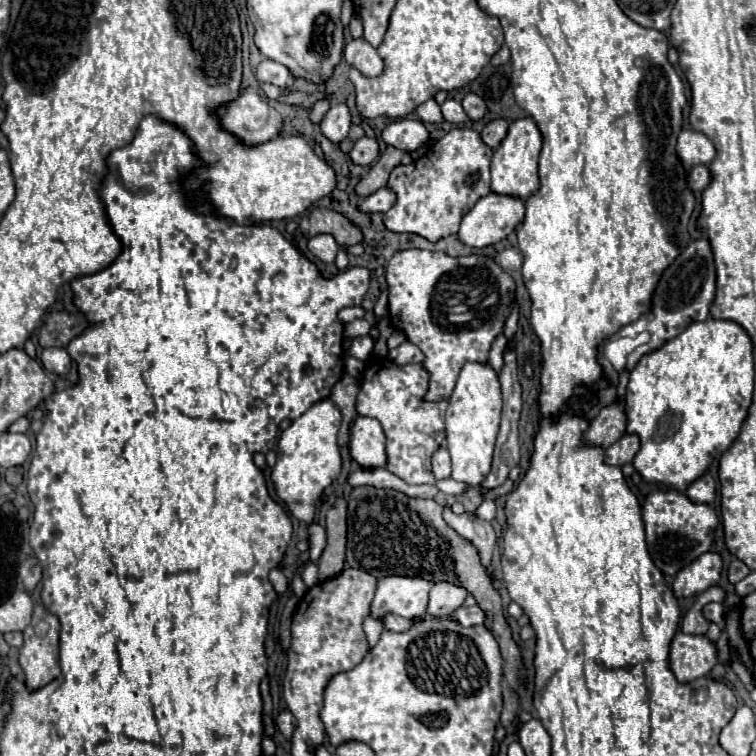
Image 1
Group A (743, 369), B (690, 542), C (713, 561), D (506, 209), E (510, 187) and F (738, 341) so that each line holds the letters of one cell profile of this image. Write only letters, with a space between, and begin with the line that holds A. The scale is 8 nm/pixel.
A F
B
C
D
E

